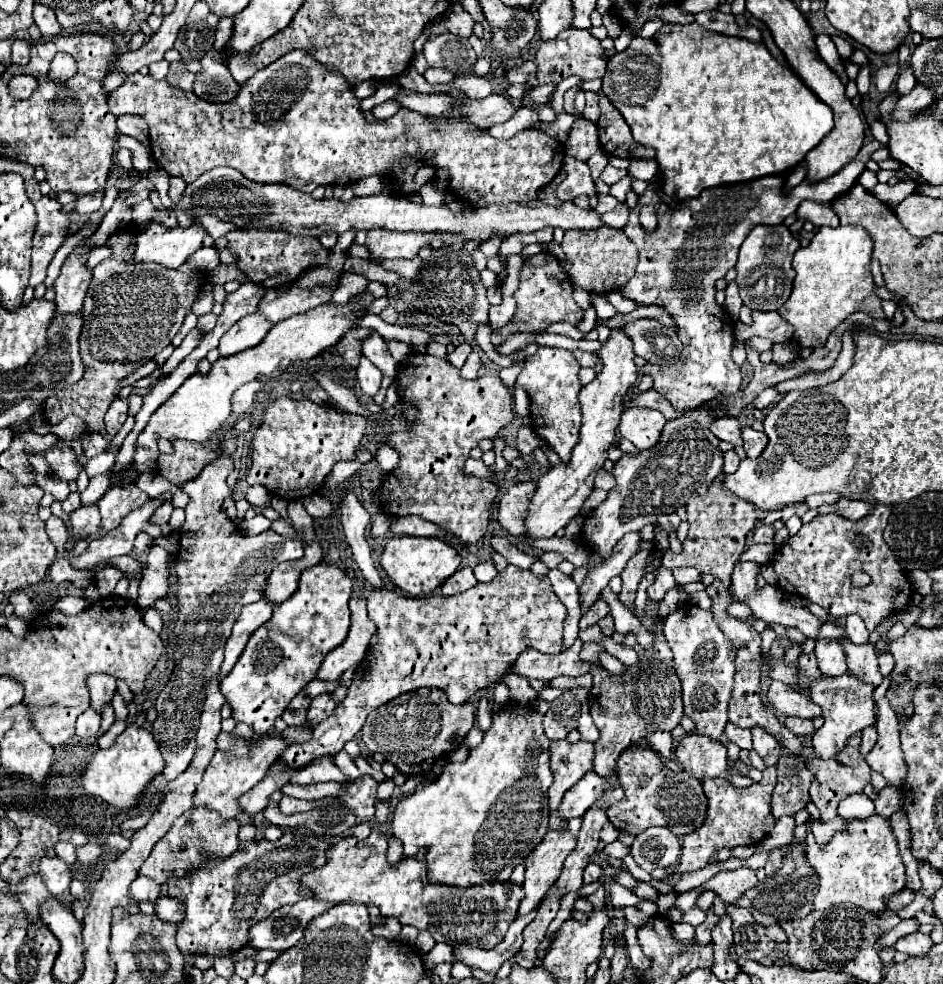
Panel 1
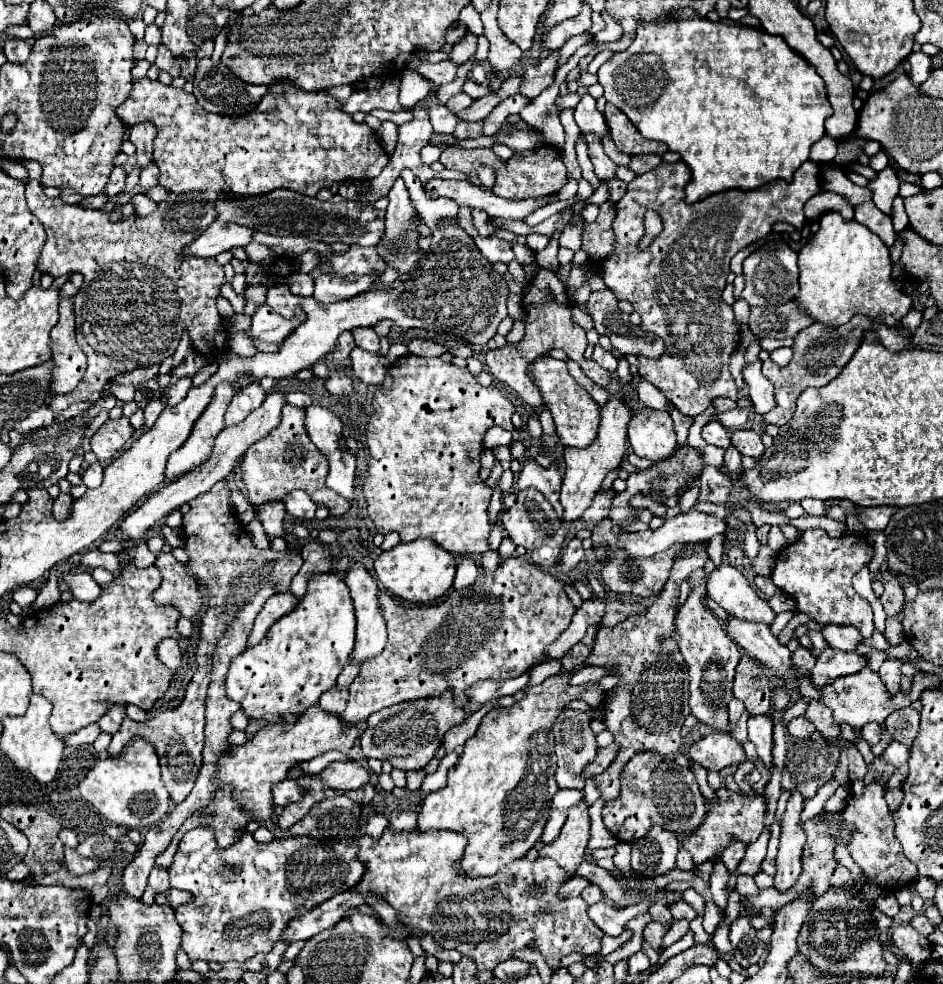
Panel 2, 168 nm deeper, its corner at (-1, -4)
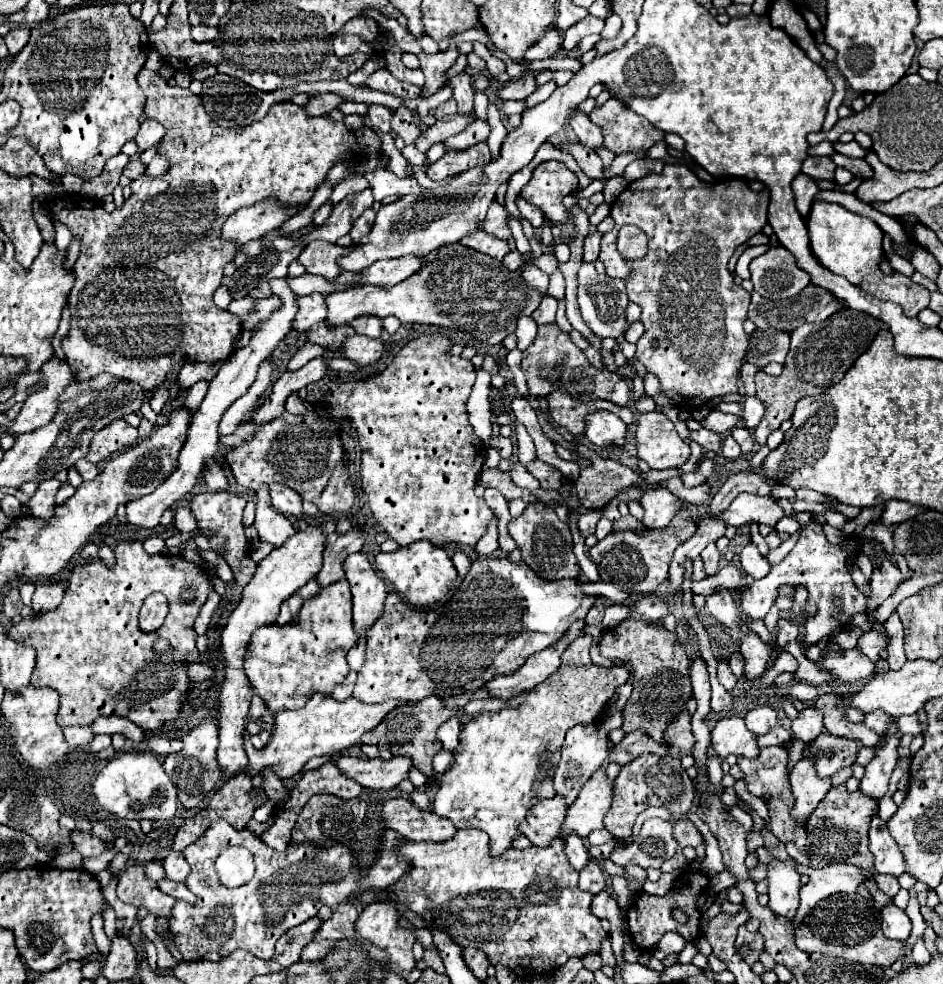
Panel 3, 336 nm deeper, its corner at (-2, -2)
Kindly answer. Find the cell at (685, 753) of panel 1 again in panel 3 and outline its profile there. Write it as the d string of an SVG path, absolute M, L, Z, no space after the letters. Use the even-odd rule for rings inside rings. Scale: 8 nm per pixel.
M728 717L720 719L712 729L712 751L720 759L726 759L728 755L754 759L758 757L760 749L756 745L756 735L746 729L744 719Z

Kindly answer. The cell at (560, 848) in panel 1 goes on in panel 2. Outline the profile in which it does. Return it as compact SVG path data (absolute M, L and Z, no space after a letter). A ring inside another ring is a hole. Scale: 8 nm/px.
M581 799L575 807L569 809L567 821L559 833L559 837L543 845L539 851L539 857L551 857L555 859L565 871L575 873L579 863L585 857L585 849L589 843L589 827L591 827L591 817L589 817L589 805L585 799Z

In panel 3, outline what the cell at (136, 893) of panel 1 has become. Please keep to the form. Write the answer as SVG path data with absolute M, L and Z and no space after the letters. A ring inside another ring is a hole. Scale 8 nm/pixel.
M168 851L166 859L162 861L162 867L166 871L166 879L172 879L172 881L184 881L186 875L190 873L190 867L184 861L182 853L176 853L176 851Z

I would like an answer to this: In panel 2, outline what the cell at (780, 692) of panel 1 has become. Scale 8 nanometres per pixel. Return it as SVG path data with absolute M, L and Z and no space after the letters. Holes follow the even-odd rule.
M811 701L807 711L805 711L805 717L815 723L817 731L829 739L829 741L835 741L837 735L839 735L839 725L833 721L831 717L831 709L827 709L827 705L823 705L821 701Z

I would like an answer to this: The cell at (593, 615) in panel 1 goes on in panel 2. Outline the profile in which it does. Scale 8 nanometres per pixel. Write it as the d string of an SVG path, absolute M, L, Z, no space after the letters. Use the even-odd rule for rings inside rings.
M607 601L607 609L605 609L605 617L601 625L613 627L633 615L643 615L647 611L647 607L643 603L621 603L621 601Z

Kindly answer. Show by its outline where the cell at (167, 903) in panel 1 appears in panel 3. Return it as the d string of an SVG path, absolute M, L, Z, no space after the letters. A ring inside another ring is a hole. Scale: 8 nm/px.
M162 879L162 881L158 883L158 887L160 887L160 891L164 891L166 895L170 895L170 897L174 897L174 899L182 899L182 901L186 901L186 903L194 903L194 901L196 901L196 897L192 895L192 891L190 891L184 883L174 883L174 881Z

